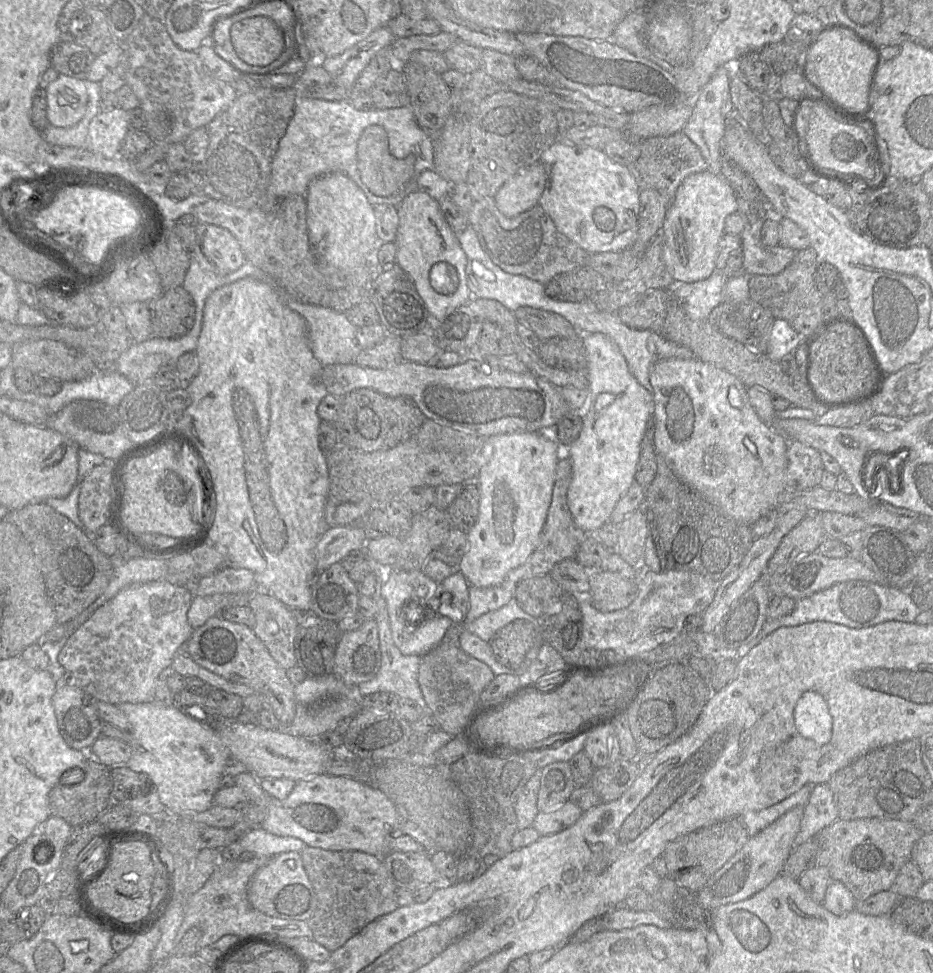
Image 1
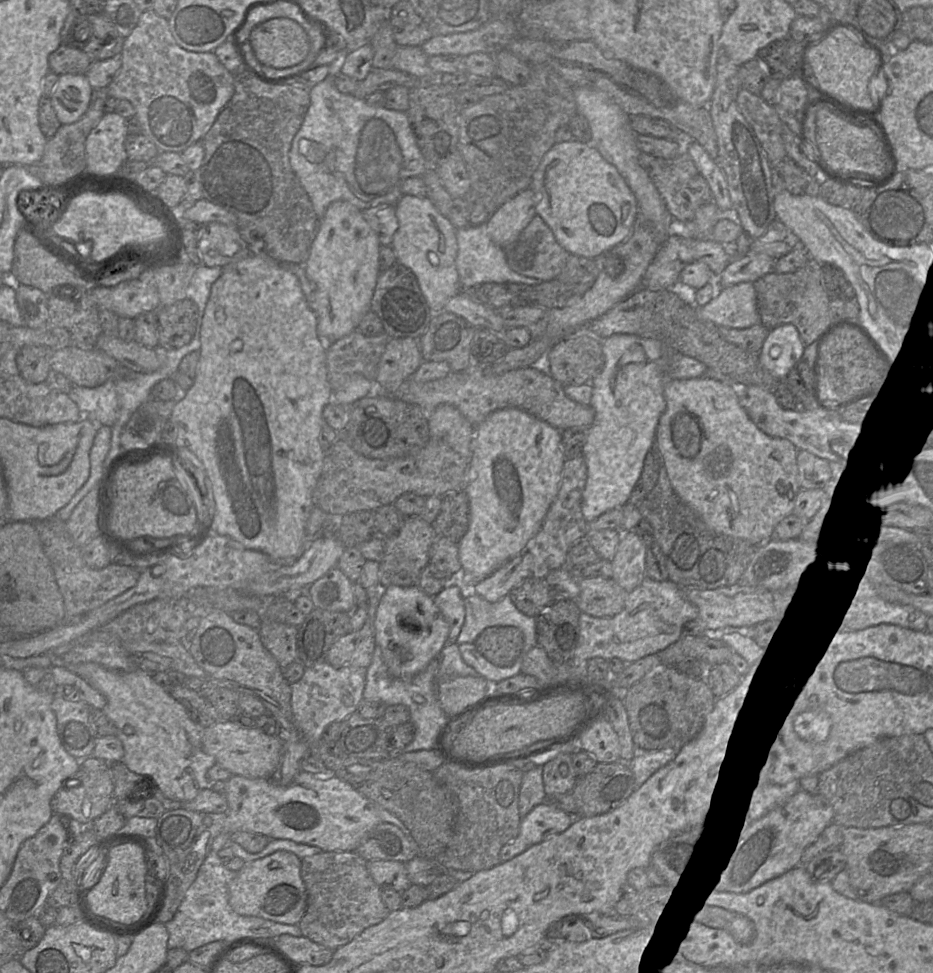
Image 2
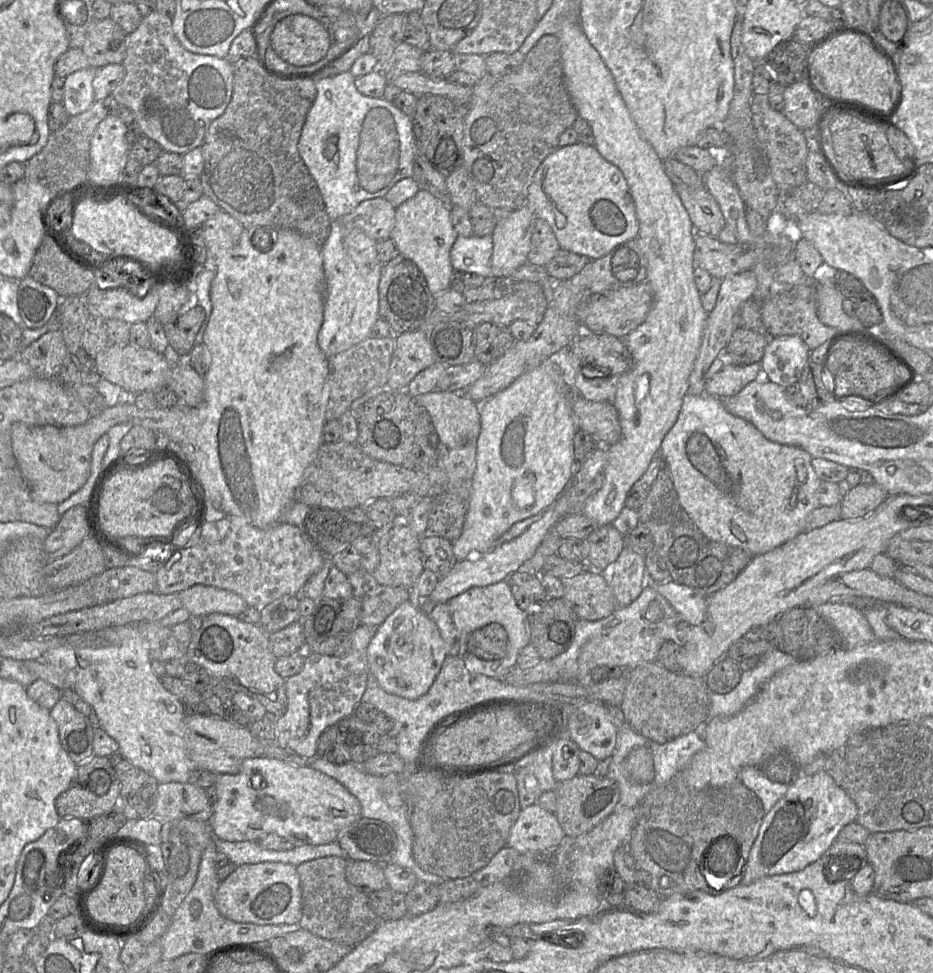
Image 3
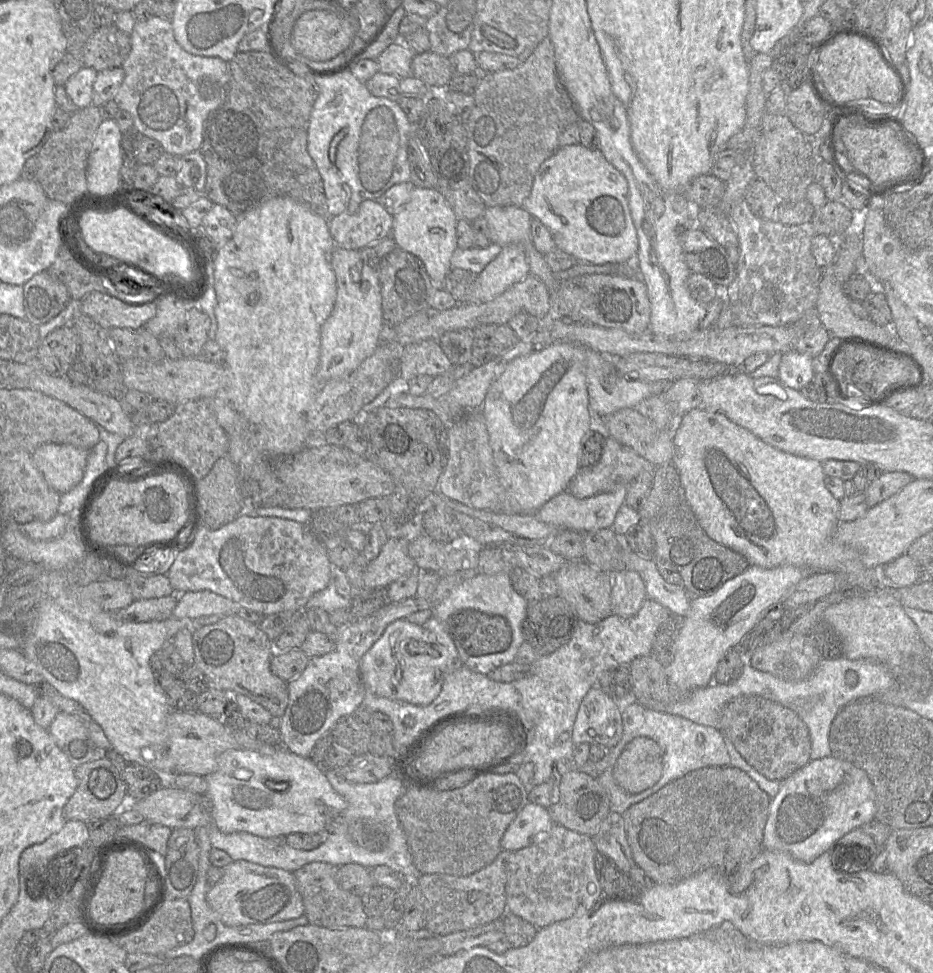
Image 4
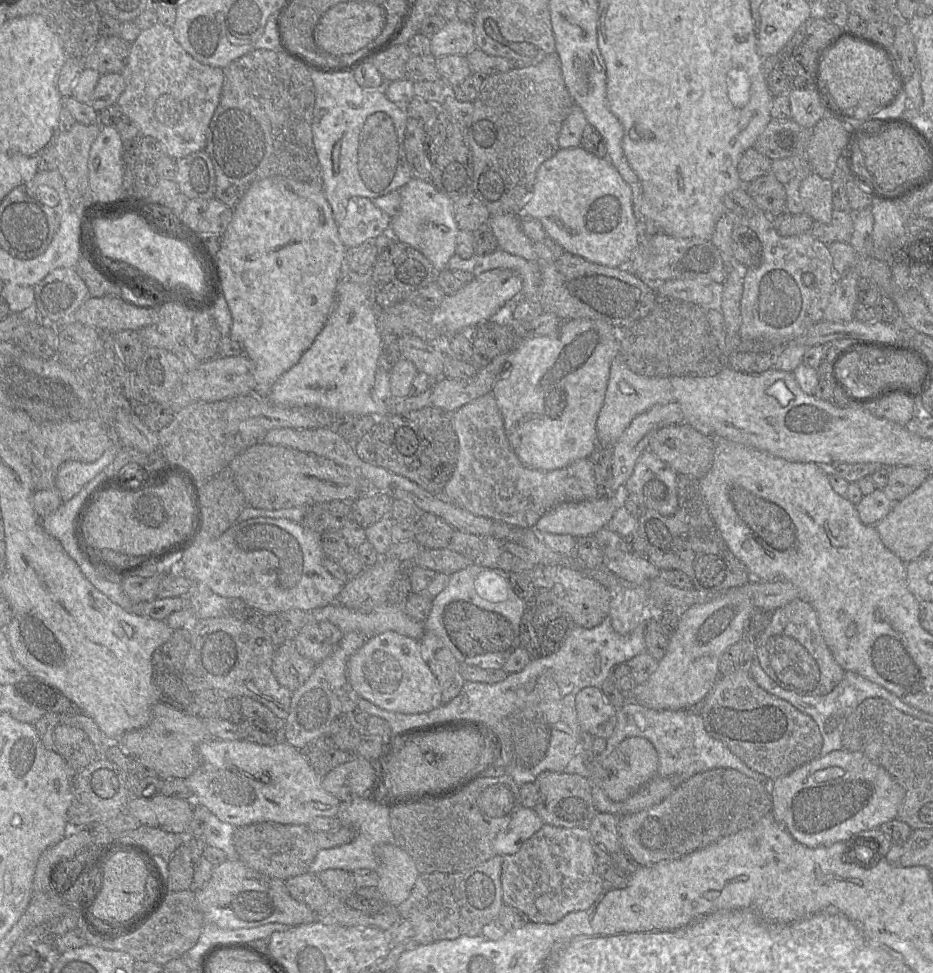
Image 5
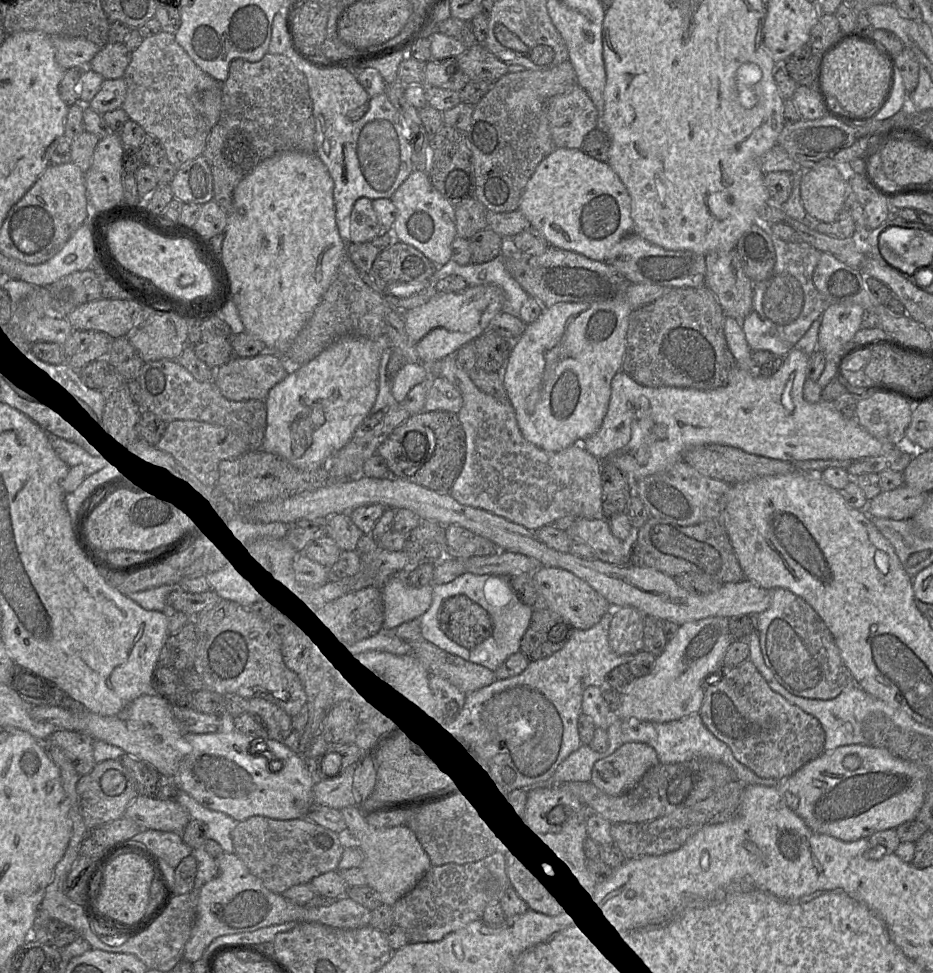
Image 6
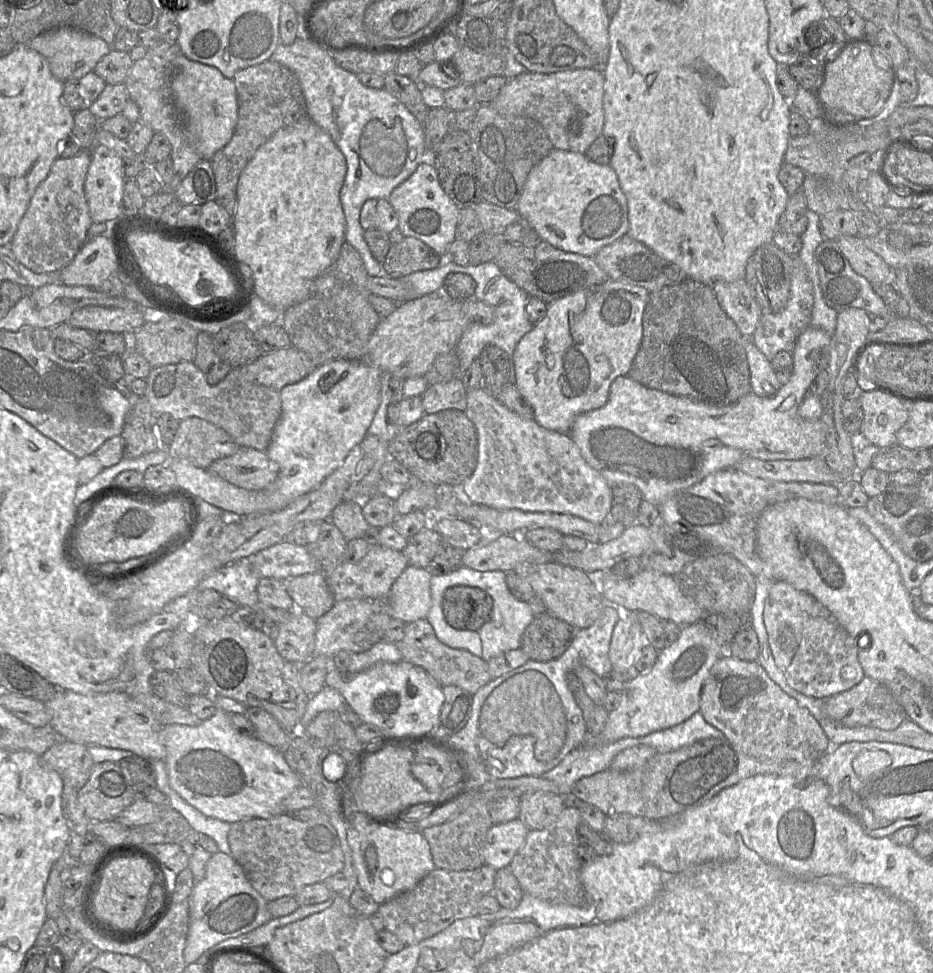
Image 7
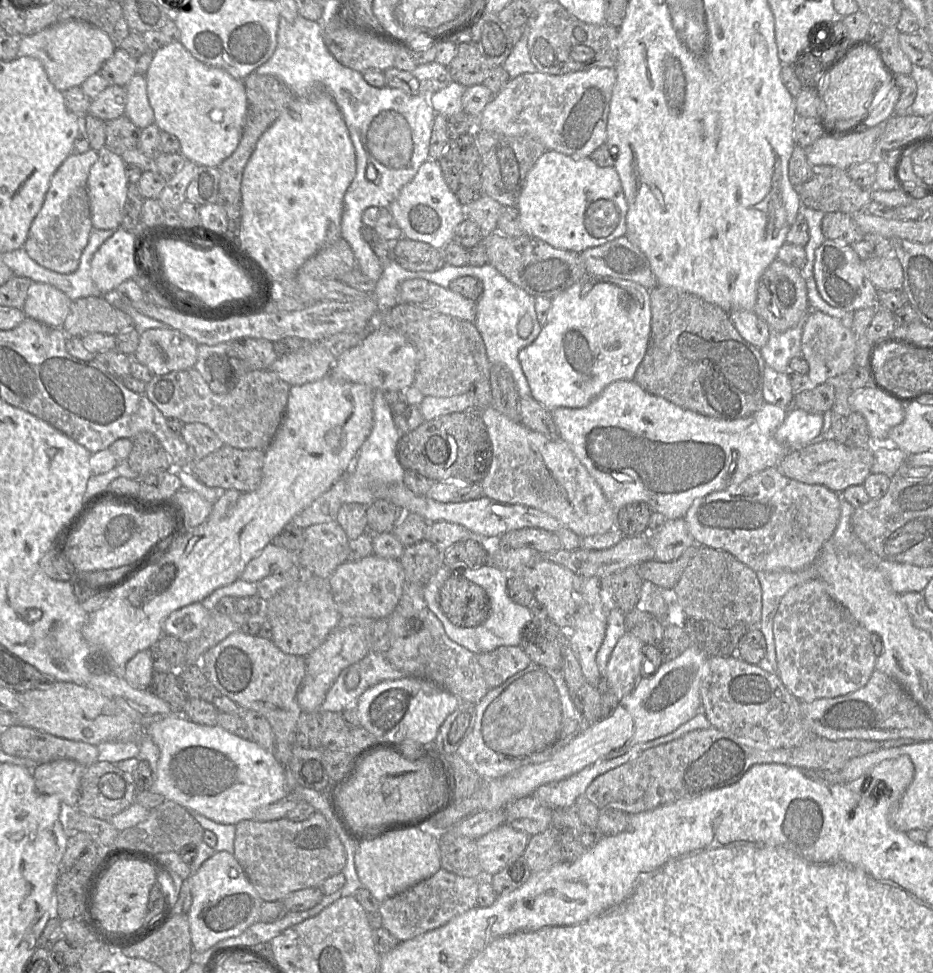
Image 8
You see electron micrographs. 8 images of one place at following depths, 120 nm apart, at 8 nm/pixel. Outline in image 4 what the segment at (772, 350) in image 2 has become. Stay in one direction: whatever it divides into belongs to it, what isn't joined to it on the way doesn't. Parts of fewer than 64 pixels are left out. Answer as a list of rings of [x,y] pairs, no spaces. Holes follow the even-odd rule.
[[[795,350],[782,353],[777,377],[790,388],[799,391],[814,374],[812,357]]]

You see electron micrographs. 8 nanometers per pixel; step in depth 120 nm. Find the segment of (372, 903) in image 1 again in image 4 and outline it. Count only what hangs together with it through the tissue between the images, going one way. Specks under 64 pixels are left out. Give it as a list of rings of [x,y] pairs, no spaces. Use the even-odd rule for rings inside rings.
[[[311,862],[293,872],[296,887],[302,897],[304,915],[309,924],[328,929],[366,928],[367,914],[362,899],[342,889],[336,880],[339,867],[325,862]]]

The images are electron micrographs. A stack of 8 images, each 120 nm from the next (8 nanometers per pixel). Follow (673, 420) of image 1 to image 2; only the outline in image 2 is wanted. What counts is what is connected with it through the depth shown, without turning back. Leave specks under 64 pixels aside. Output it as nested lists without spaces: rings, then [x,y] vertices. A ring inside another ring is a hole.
[[[703,376],[691,379],[673,379],[667,382],[664,387],[664,398],[666,401],[666,409],[657,425],[655,446],[663,458],[671,485],[678,497],[691,507],[708,527],[716,533],[743,539],[758,546],[774,538],[775,527],[785,517],[792,515],[796,496],[801,491],[797,482],[797,453],[799,450],[787,439],[773,438],[766,435],[753,423],[740,404],[736,384],[724,383]]]

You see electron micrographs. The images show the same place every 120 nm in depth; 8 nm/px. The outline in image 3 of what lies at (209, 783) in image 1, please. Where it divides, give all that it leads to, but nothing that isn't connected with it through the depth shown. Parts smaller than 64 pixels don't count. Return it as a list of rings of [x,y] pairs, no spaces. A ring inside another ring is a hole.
[[[127,624],[123,626],[117,626],[112,628],[106,628],[98,631],[87,631],[96,633],[102,640],[106,640],[106,643],[111,643],[105,646],[98,647],[75,647],[69,644],[63,644],[59,647],[48,650],[40,659],[50,666],[65,683],[65,688],[75,691],[85,702],[87,702],[95,711],[99,722],[100,728],[103,729],[110,737],[112,737],[119,744],[119,754],[125,758],[128,762],[137,768],[142,769],[150,776],[154,777],[158,783],[187,783],[191,773],[196,770],[193,762],[188,756],[184,735],[184,721],[186,715],[183,711],[183,707],[177,697],[167,690],[162,684],[161,680],[154,674],[151,667],[151,659],[149,654],[149,642],[146,638],[142,637],[138,631],[138,624]]]

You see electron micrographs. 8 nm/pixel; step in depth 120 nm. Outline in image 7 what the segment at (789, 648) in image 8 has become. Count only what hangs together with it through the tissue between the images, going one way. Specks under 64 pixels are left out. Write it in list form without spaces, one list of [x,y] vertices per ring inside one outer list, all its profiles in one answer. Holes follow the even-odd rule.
[[[784,581],[772,582],[763,619],[774,661],[796,691],[810,697],[827,698],[851,689],[864,678],[856,639],[810,594]]]

